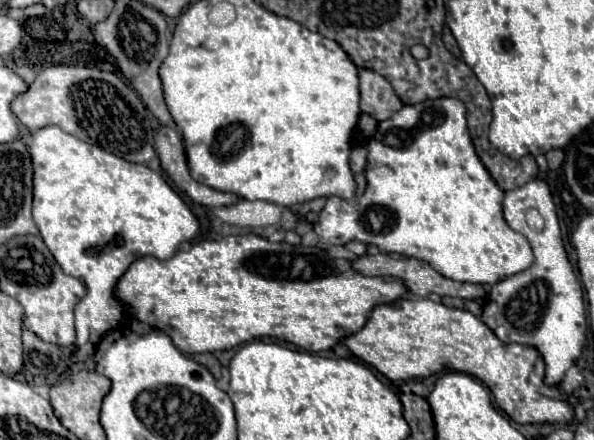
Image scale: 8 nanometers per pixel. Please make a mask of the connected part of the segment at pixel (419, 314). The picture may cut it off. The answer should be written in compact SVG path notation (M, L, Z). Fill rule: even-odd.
M407 297L407 299L399 299L385 305L375 305L363 329L359 333L343 337L341 343L355 357L373 365L379 373L383 373L385 377L393 381L423 379L443 369L469 373L491 389L499 409L503 409L515 423L571 423L573 419L573 407L577 405L577 399L567 397L557 387L549 387L543 383L545 365L539 351L527 345L501 343L479 317L475 317L473 313L465 309L451 309L451 307L445 307L443 303L435 303L431 299L417 299L417 297Z

